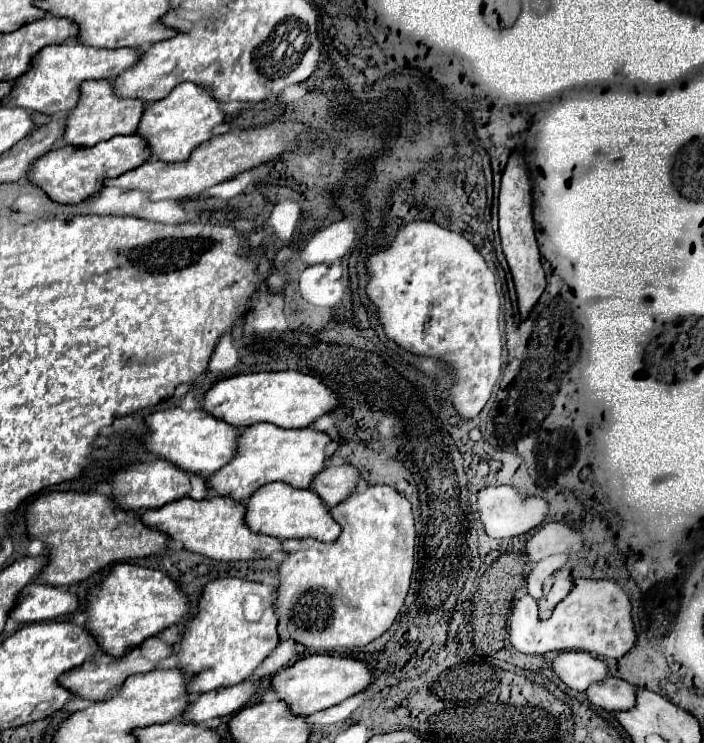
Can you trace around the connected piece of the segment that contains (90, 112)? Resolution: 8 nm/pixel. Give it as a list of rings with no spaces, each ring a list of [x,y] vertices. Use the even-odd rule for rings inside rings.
[[[88,80],[80,86],[80,100],[78,104],[66,114],[66,126],[64,134],[60,138],[62,144],[72,146],[94,146],[100,140],[110,140],[120,134],[132,134],[138,128],[140,116],[144,110],[142,100],[130,100],[130,98],[116,98],[110,86],[110,80]]]

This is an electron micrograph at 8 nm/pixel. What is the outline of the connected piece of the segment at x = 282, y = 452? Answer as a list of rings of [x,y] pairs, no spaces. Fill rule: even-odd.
[[[252,424],[242,430],[238,436],[238,452],[234,458],[222,466],[218,472],[206,478],[206,486],[216,496],[230,496],[236,502],[250,498],[260,486],[268,482],[284,482],[294,488],[308,488],[314,474],[324,468],[324,446],[330,442],[330,436],[318,430],[284,430],[274,424]]]

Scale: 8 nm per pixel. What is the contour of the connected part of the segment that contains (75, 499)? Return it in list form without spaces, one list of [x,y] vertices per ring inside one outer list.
[[[50,492],[46,496],[38,496],[26,508],[26,534],[28,538],[36,538],[48,548],[48,564],[42,568],[38,578],[50,586],[70,586],[78,584],[112,562],[144,558],[150,554],[158,554],[166,548],[166,534],[146,528],[136,514],[124,512],[114,506],[110,496],[102,494],[78,494],[78,492]]]

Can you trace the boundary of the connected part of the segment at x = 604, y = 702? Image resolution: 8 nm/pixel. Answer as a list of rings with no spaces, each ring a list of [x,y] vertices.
[[[608,676],[602,682],[588,686],[584,694],[594,706],[598,706],[606,712],[614,712],[614,710],[628,710],[630,706],[634,706],[636,690],[638,688],[628,684],[626,680]]]

